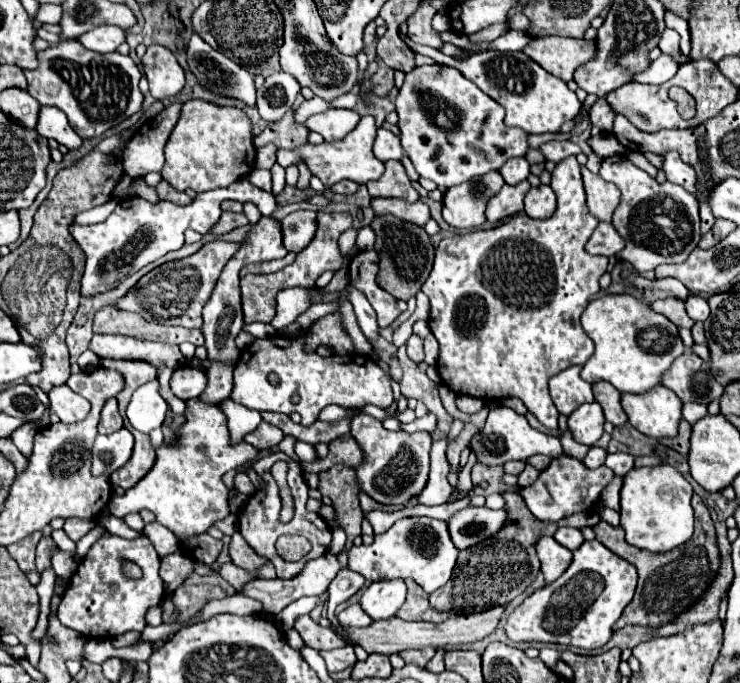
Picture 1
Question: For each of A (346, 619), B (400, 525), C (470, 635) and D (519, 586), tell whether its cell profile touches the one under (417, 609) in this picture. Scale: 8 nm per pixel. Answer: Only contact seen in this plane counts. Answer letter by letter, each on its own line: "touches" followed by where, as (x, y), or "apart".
A: apart
B: touches (418, 584)
C: touches (422, 620)
D: touches (435, 608)

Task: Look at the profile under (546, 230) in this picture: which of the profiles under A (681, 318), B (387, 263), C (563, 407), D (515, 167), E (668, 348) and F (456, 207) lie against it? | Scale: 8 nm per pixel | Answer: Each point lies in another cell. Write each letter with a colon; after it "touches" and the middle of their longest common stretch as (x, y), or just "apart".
A: apart
B: touches (430, 271)
C: touches (548, 386)
D: apart
E: touches (585, 330)
F: touches (469, 229)

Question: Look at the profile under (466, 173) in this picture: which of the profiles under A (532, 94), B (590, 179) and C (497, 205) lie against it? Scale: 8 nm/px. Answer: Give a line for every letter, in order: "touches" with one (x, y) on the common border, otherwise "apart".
A: touches (484, 93)
B: apart
C: apart

